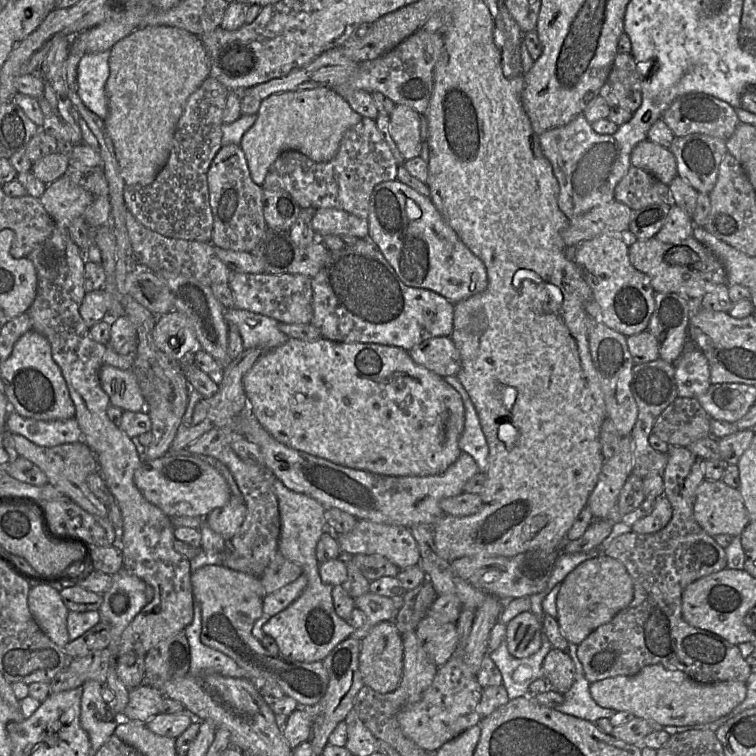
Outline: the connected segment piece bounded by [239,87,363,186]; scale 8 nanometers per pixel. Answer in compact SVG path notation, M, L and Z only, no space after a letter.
M328 87L273 94L261 101L256 116L255 123L243 135L239 146L246 156L252 180L259 186L263 185L270 166L284 151L298 151L315 162L331 160L336 154L344 134L363 118L350 107L342 96Z

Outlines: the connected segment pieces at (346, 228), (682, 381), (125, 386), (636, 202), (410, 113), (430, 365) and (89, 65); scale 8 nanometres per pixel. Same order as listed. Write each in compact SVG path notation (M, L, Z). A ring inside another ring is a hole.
M318 209L312 216L312 226L317 237L351 235L367 239L368 219L362 219L338 209Z
M696 348L686 349L675 364L674 379L678 396L697 398L711 385L707 358Z
M102 365L99 379L109 396L110 404L123 411L145 411L146 401L131 369L122 370L111 365Z
M631 166L616 185L614 200L625 204L631 210L656 203L672 204L669 185L635 166Z
M397 104L389 115L390 134L405 160L421 154L421 115L412 108Z
M449 336L427 339L409 351L412 360L440 377L456 376L460 371L460 354Z
M109 50L85 54L77 68L78 96L102 120L108 114L105 84L109 77L109 57Z

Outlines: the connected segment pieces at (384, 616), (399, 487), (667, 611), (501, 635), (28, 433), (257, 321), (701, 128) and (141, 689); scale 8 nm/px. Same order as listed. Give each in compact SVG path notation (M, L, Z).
M371 591L354 599L355 606L366 615L367 621L362 628L354 630L350 637L362 640L370 632L371 628L381 622L394 621L401 606L401 596L384 597L376 595Z
M247 408L239 417L242 436L259 446L264 465L288 489L302 493L321 503L325 508L337 508L357 520L411 527L423 524L433 526L446 514L440 508L443 498L463 493L465 483L479 472L475 460L462 452L444 472L432 476L385 476L346 467L324 458L290 448L277 441L259 423Z
M670 446L667 455L668 461L662 478L663 496L672 506L672 517L668 524L655 533L624 532L615 537L604 549L604 555L619 560L625 566L633 580L634 596L626 608L619 611L608 623L596 628L577 645L577 656L585 678L590 683L615 676L632 676L645 666L654 664L680 670L703 684L724 681L746 682L750 676L751 667L742 657L737 645L713 632L689 625L682 617L682 593L686 586L701 577L727 568L727 560L724 548L699 526L693 515L695 492L705 479L703 459L682 446Z
M499 616L489 635L487 653L500 670L502 684L510 699L530 695L530 684L544 677L543 660L551 648L543 632L541 647L536 653L527 658L512 656L507 649L506 624L503 624Z
M9 410L6 428L42 447L53 447L83 441L82 432L75 417L64 420L34 420Z
M235 308L225 311L224 318L237 326L244 349L271 350L289 340L278 328L279 322L268 316Z
M688 93L676 98L664 112L662 119L676 137L698 133L725 141L732 136L740 124L740 120L732 106L704 93Z
M148 684L129 689L128 703L121 718L146 722L159 713L164 698L165 696L158 688Z

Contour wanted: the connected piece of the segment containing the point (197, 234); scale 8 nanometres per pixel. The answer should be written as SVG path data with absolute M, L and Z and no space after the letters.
M209 75L189 96L176 126L168 161L155 180L146 186L126 185L124 187L123 196L127 209L150 230L169 238L211 242L213 214L209 202L207 173L214 157L222 147L223 114L229 92L227 87Z

